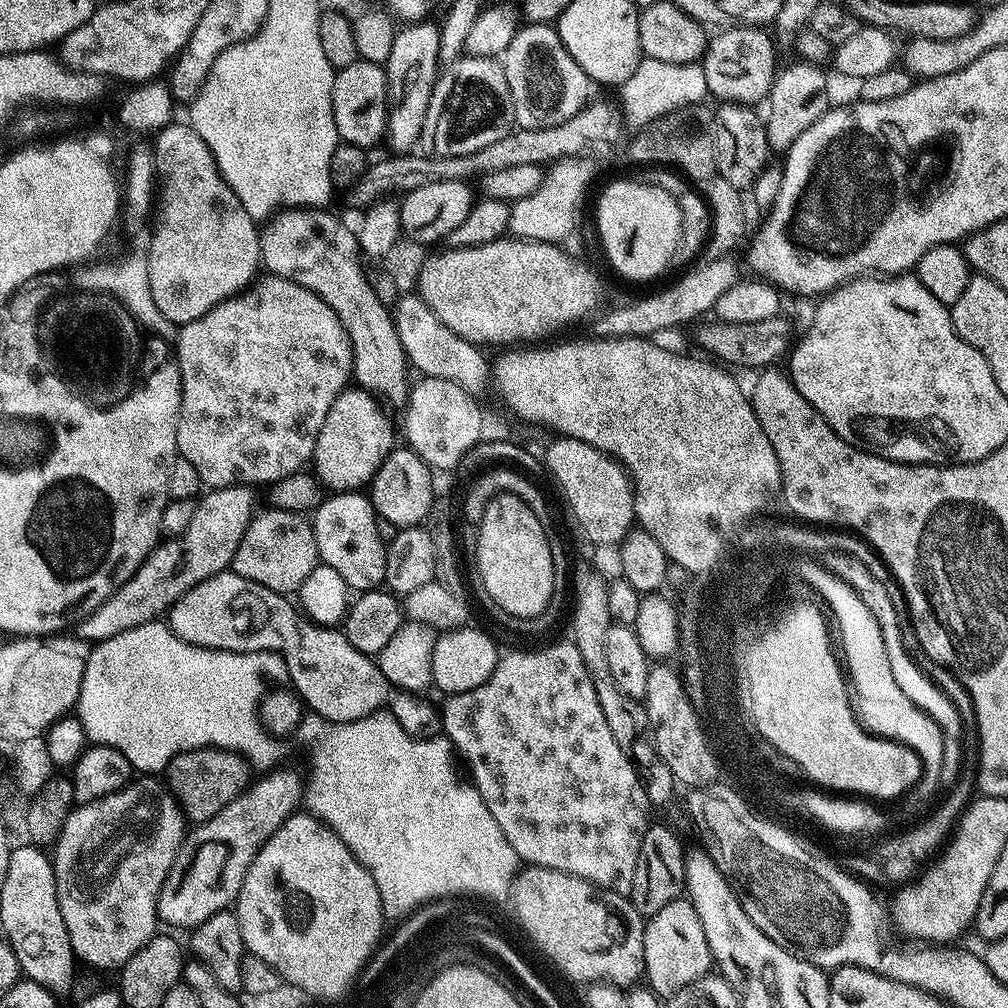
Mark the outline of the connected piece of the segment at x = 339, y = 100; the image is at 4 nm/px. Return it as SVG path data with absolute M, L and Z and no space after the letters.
M357 58L350 62L350 66L339 69L334 78L334 90L332 91L332 113L334 114L334 126L338 130L341 141L353 144L365 150L372 150L379 140L385 139L388 130L388 114L390 111L390 85L387 71L380 68L372 60Z

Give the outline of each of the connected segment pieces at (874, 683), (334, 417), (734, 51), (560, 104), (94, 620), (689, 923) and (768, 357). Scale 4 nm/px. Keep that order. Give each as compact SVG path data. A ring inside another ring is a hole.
M813 566L809 570L806 580L811 591L826 605L831 619L836 619L836 624L840 627L840 644L844 647L842 660L854 693L854 712L859 723L877 737L896 740L915 750L923 764L920 779L924 782L924 792L928 792L928 788L933 788L940 782L942 770L944 736L939 726L921 708L914 706L914 702L902 694L898 682L894 682L890 661L886 658L886 646L882 642L882 630L878 630L878 622L874 622L874 614L866 610L862 598L858 598L858 594L854 594L854 590L846 586L842 578L819 566Z
M353 387L344 389L330 408L326 421L322 424L322 430L318 434L318 442L315 443L312 468L316 478L323 487L332 488L331 491L357 491L364 487L375 476L382 462L395 447L394 428L389 418L382 414L381 401L367 389Z
M728 26L723 30L717 31L720 32L717 36L713 35L709 39L707 48L704 49L704 54L702 57L702 63L704 66L704 73L706 74L706 86L708 87L709 93L714 97L717 96L717 101L727 102L730 104L746 104L749 106L756 106L767 97L768 92L772 89L772 84L776 81L776 73L778 71L778 63L776 64L776 48L772 45L772 40L767 36L765 29L760 26Z
M528 22L517 27L514 38L510 38L510 46L506 46L502 63L506 86L510 86L510 98L514 102L516 124L521 128L538 130L558 126L574 118L589 103L588 76L582 66L570 58L570 50L566 50L562 38L551 23Z
M248 486L205 491L196 500L194 519L190 526L186 526L182 535L157 543L145 558L144 564L138 566L136 573L119 590L110 594L110 598L106 598L106 602L102 602L98 610L80 621L79 639L99 642L114 638L114 634L134 630L134 626L139 624L153 623L175 605L172 604L175 600L180 600L187 592L189 595L195 590L198 582L225 571L231 565L238 550L238 542L242 542L242 534L246 534L248 523L253 518L252 507L256 500L252 497L252 492L253 489Z
M675 900L662 906L658 914L647 917L644 925L644 976L647 987L657 996L667 998L690 986L690 982L709 975L713 964L702 921L698 919L698 910L694 910L691 900Z
M781 314L774 318L766 318L762 322L726 322L712 318L695 325L695 328L697 327L696 344L700 348L705 348L709 352L705 353L715 358L721 365L731 366L733 369L763 370L780 362L776 360L783 361L793 347L792 324L786 316ZM708 322L709 324L704 324Z

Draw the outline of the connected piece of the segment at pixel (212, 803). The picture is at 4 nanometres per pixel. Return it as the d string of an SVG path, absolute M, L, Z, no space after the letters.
M195 748L189 752L177 752L175 758L168 763L166 769L166 787L176 803L180 806L180 811L193 825L204 824L210 818L214 818L214 814L218 814L226 806L230 806L230 802L234 802L234 798L238 798L244 793L244 789L250 783L250 765L239 752L227 752L225 748Z

